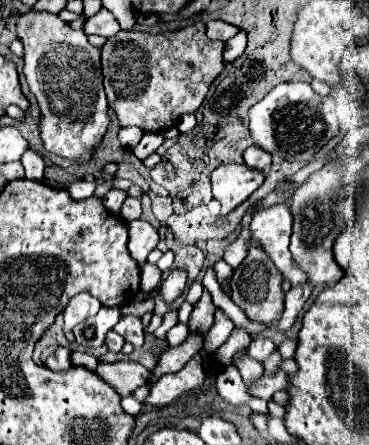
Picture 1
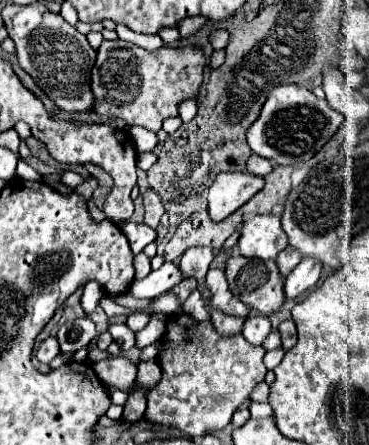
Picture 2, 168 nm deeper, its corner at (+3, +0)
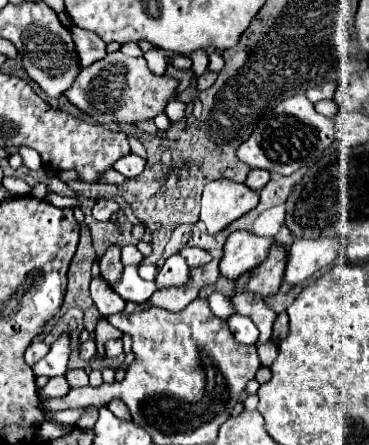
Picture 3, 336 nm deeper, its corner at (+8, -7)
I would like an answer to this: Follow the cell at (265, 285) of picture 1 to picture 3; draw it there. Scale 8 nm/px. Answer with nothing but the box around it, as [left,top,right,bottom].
[236,242,286,296]

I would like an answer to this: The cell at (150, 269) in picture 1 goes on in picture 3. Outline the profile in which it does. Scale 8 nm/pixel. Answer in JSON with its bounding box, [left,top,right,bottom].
[122,246,142,266]

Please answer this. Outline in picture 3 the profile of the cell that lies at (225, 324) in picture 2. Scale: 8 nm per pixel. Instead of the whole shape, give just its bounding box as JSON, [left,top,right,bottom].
[180,248,212,268]

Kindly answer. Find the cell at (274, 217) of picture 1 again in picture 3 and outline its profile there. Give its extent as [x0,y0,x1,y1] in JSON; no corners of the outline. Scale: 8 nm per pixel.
[218,232,272,280]

